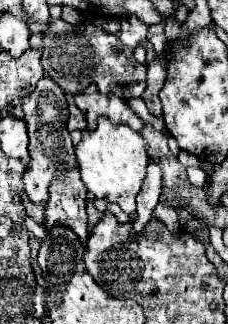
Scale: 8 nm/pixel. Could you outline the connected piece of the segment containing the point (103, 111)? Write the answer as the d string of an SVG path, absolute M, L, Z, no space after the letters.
M91 84L85 92L77 94L75 104L85 114L87 130L95 130L95 124L97 124L99 116L107 116L111 122L115 122L115 124L121 122L121 124L127 124L135 130L143 128L143 120L127 106L125 100L121 100L117 96L101 94L95 88L95 84Z

